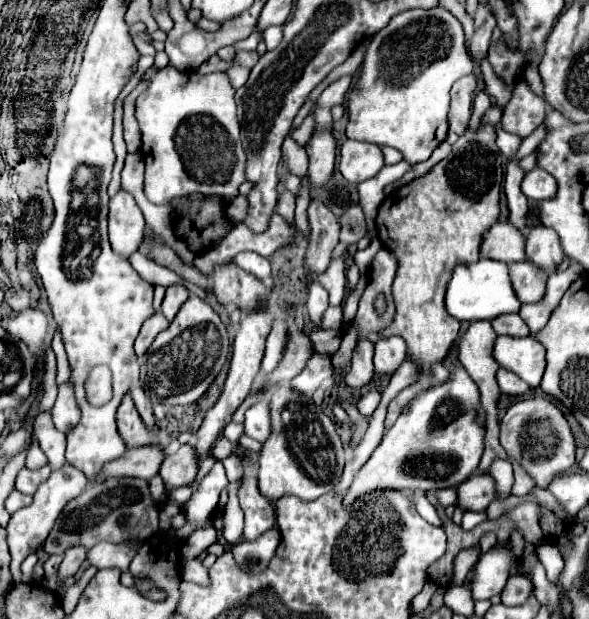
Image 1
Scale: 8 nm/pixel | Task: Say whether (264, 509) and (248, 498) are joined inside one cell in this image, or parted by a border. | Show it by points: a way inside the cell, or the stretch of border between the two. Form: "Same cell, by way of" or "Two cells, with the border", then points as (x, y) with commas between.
Same cell, by way of (258, 500)

